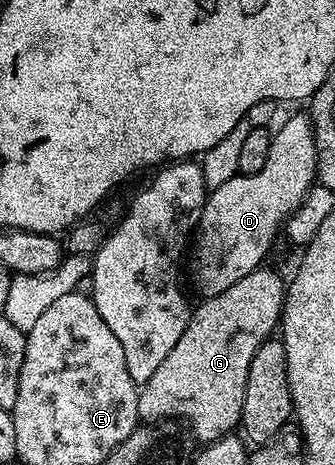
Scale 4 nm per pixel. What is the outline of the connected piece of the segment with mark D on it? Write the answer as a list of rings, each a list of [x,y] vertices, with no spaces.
[[[309,113],[294,114],[282,127],[272,134],[272,148],[268,148],[268,164],[264,164],[264,168],[260,168],[260,172],[255,174],[237,174],[232,180],[228,180],[225,184],[220,184],[220,188],[209,191],[206,196],[206,203],[202,209],[202,215],[196,227],[196,233],[192,238],[192,254],[194,250],[194,259],[189,259],[188,266],[194,269],[194,286],[199,290],[202,298],[211,298],[220,292],[232,288],[232,284],[236,284],[236,280],[244,280],[244,276],[251,274],[253,270],[259,269],[263,265],[262,262],[266,258],[266,253],[270,250],[270,245],[274,242],[274,237],[279,237],[280,231],[286,225],[286,219],[297,210],[299,204],[306,199],[306,194],[310,191],[311,186],[315,185],[316,175],[318,173],[318,157],[316,156],[316,144],[314,143],[314,129],[310,123]]]

